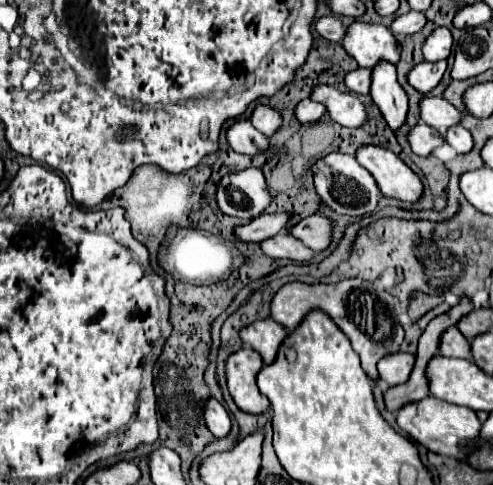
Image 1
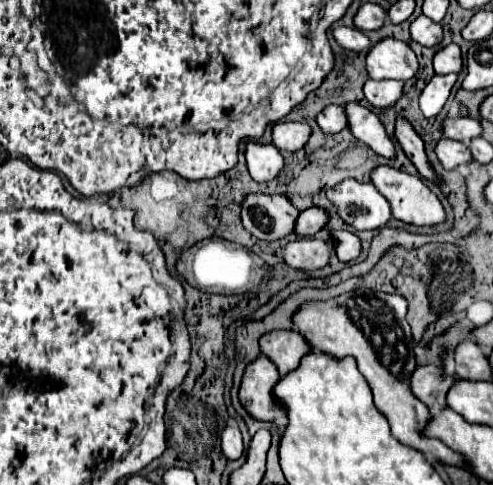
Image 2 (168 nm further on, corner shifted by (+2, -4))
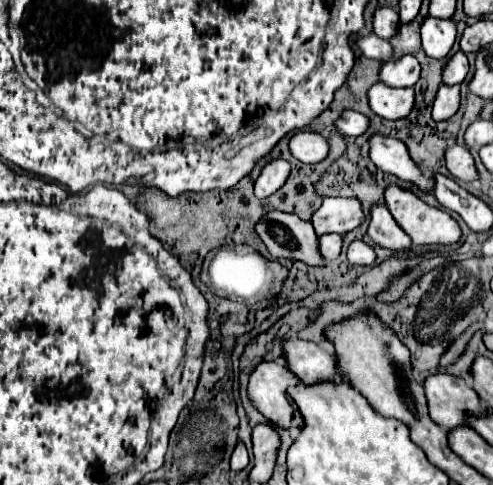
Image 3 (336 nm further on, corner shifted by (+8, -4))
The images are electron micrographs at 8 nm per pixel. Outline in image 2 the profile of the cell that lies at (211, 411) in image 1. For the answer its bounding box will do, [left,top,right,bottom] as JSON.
[222,427,244,461]

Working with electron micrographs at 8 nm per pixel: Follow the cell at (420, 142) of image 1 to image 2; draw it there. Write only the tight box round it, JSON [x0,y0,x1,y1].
[436,139,472,171]

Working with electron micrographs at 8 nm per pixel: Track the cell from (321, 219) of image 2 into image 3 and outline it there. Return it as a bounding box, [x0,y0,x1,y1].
[312,199,364,235]

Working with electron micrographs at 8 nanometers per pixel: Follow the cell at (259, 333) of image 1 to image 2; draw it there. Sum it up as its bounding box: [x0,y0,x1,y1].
[260,331,312,375]

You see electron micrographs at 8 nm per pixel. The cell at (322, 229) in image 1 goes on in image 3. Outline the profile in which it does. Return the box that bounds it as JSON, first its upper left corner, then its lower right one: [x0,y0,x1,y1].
[348,241,376,265]

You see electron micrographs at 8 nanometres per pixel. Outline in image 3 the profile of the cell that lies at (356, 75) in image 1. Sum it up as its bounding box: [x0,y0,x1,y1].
[368,83,414,119]

